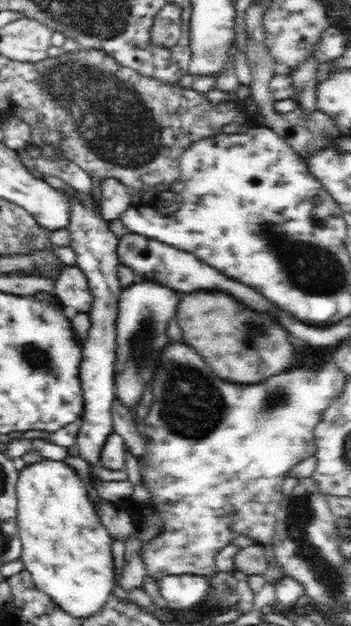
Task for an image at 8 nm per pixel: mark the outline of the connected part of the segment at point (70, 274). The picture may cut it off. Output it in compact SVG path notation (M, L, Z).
M76 265L65 267L56 278L54 294L64 306L87 313L92 308L93 295L86 274Z

